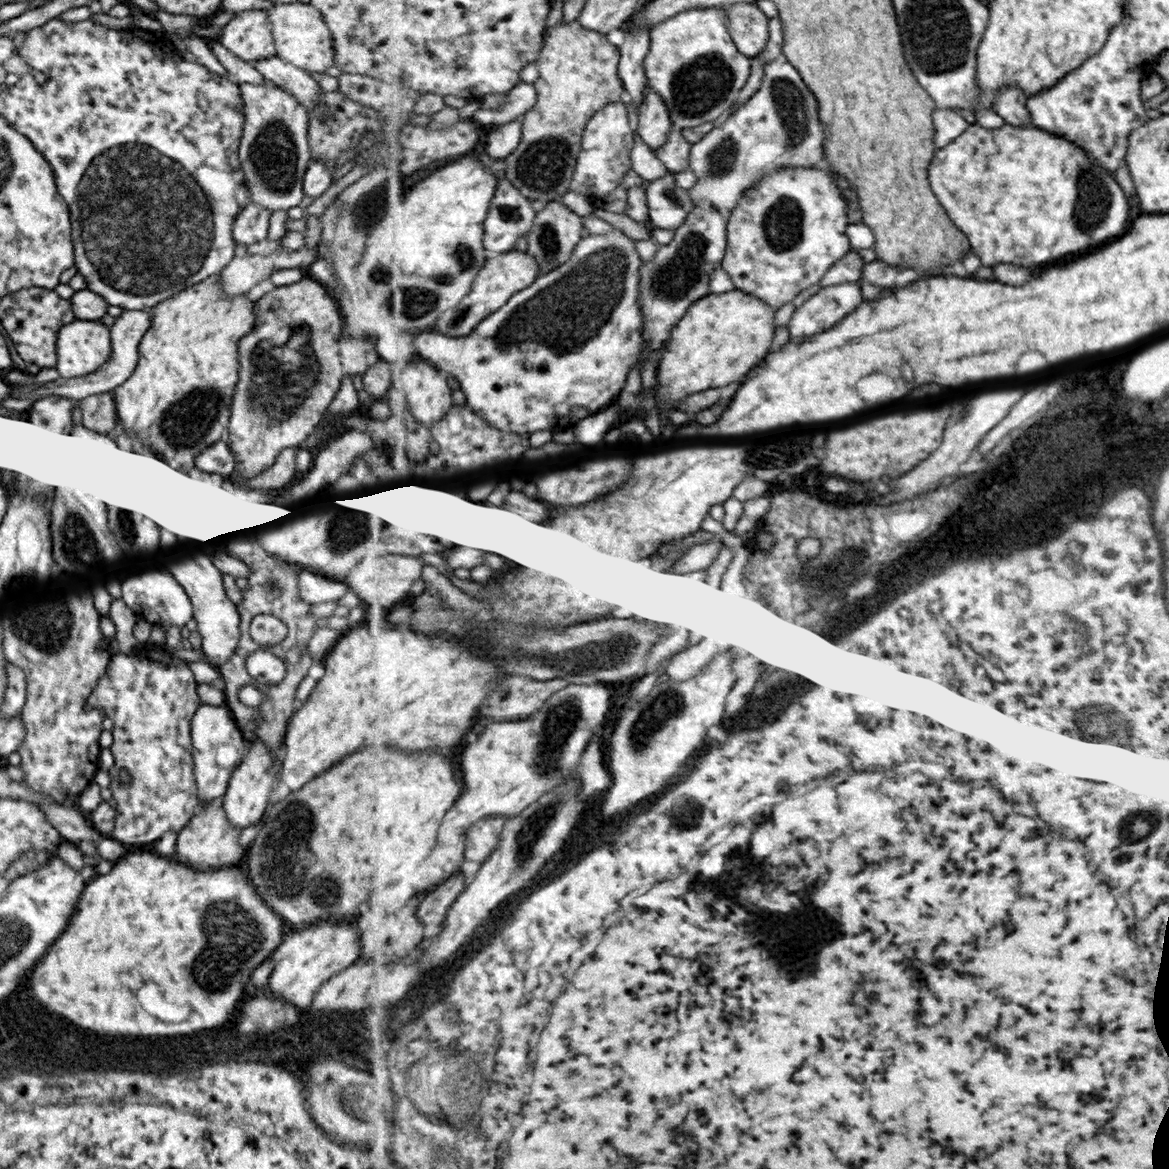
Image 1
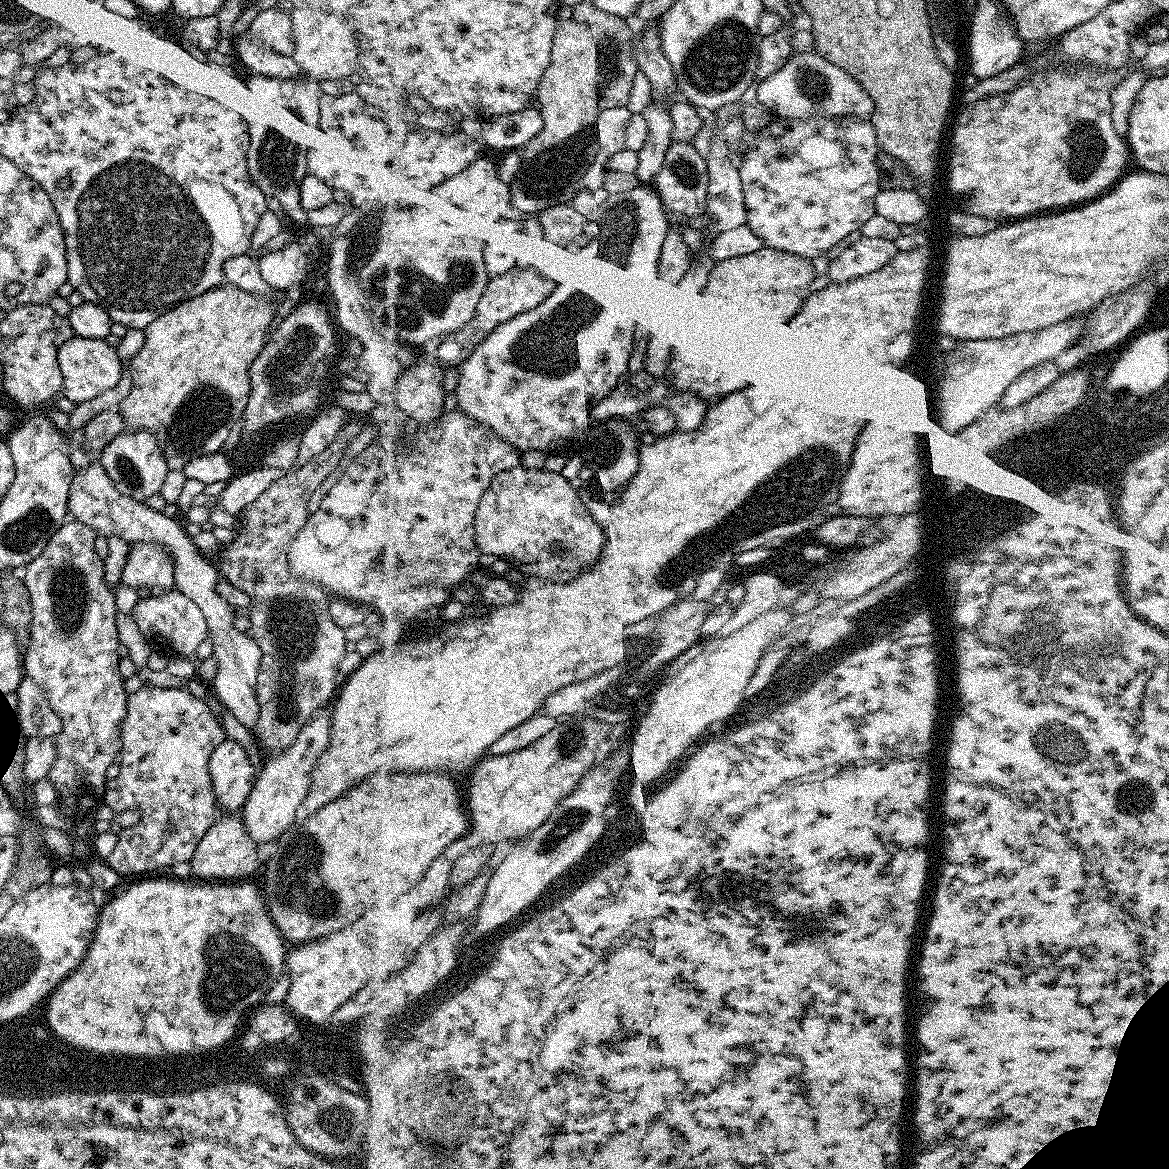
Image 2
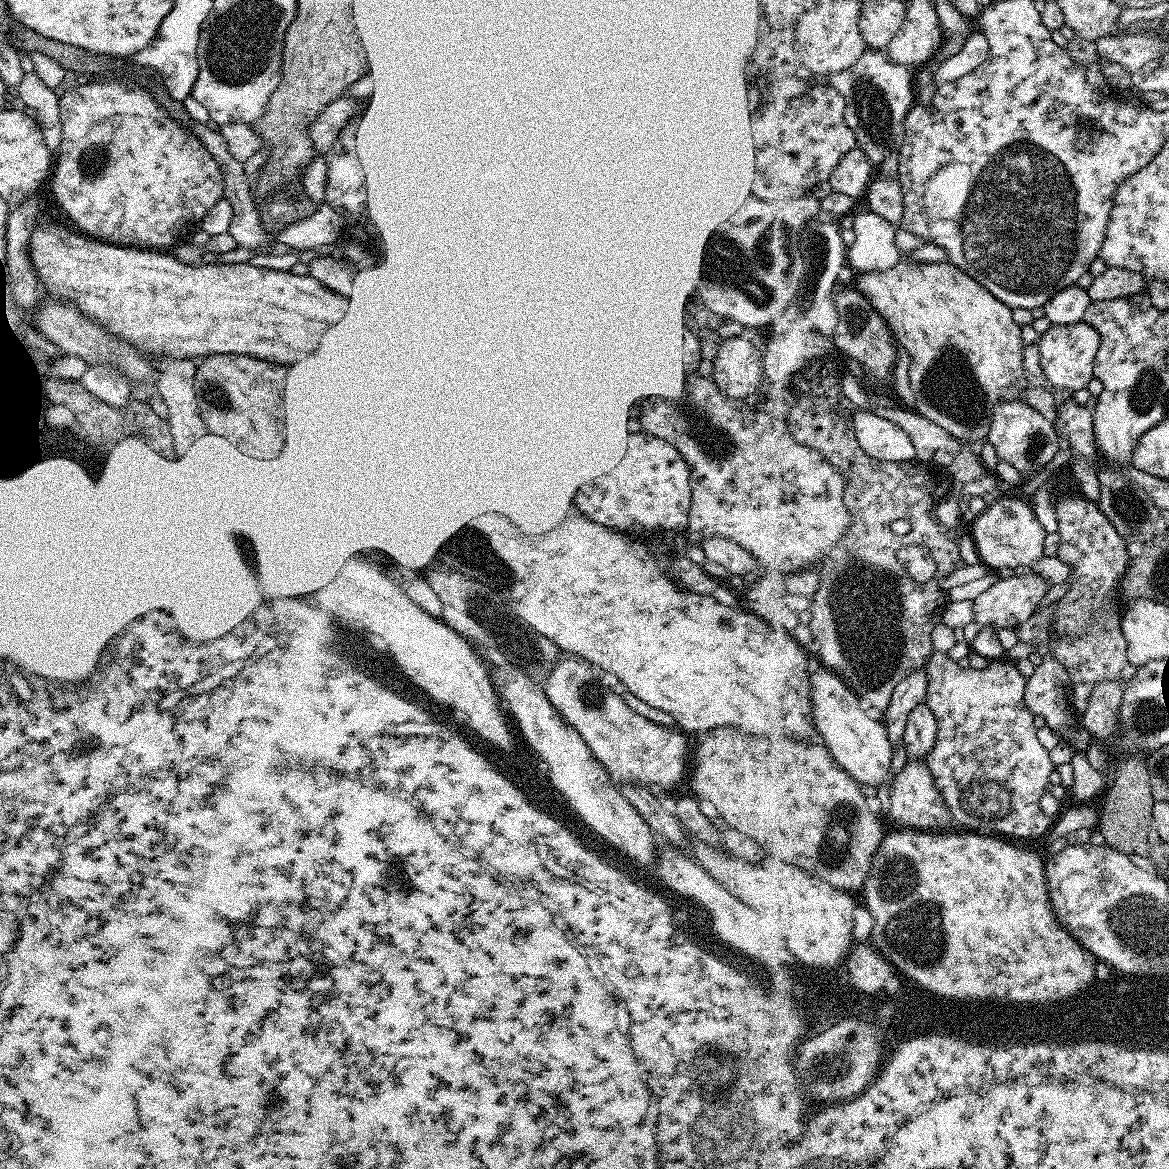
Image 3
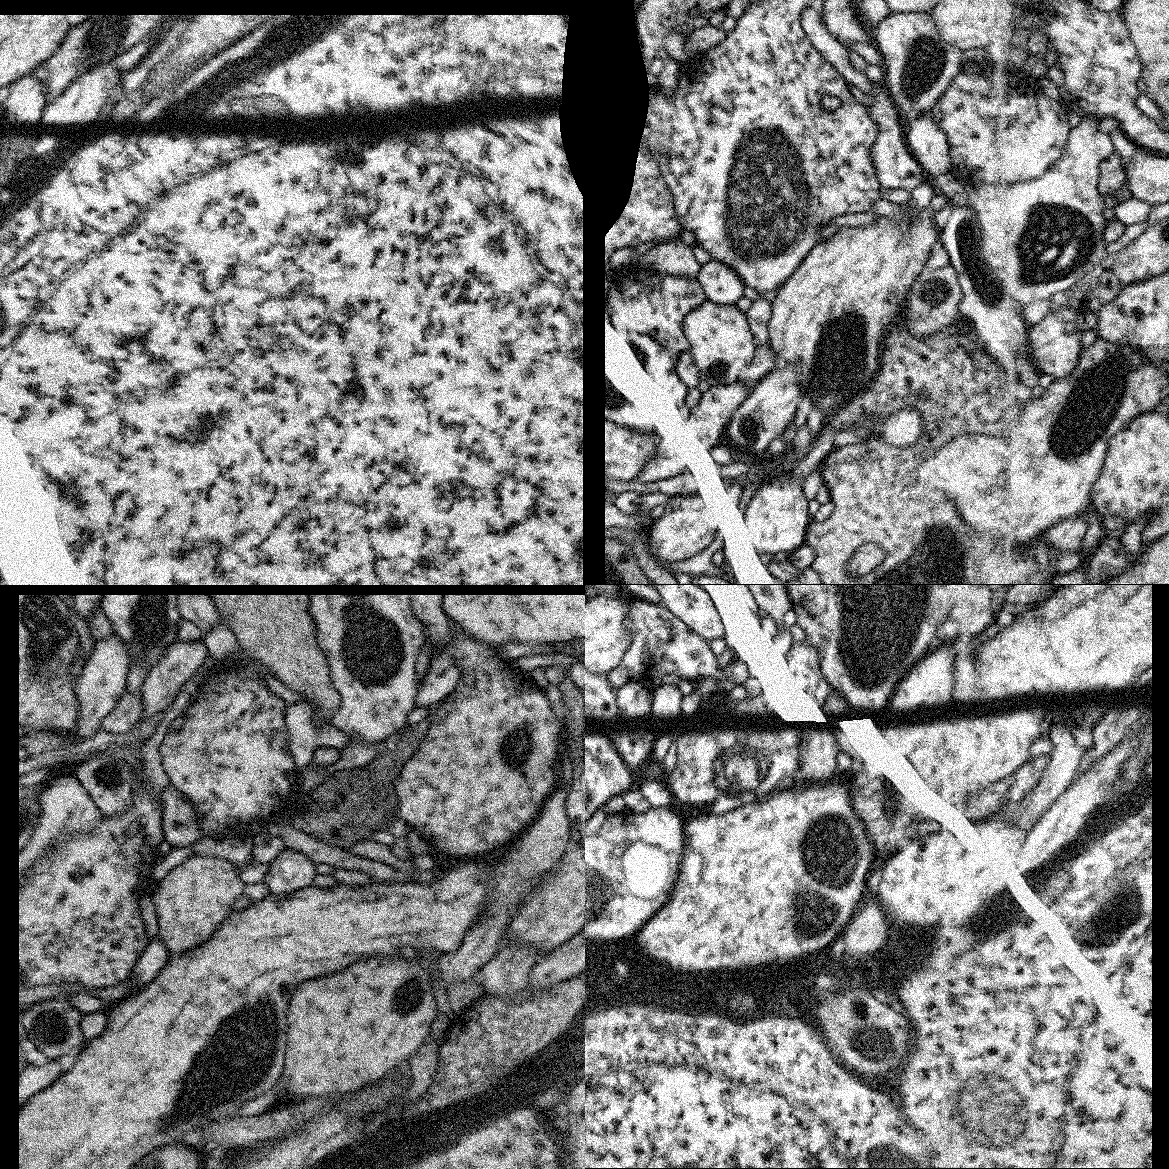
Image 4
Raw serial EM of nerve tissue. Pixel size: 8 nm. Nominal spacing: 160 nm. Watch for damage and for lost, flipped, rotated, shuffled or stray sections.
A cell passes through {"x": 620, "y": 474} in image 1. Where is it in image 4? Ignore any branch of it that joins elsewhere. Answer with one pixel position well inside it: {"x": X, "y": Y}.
{"x": 1148, "y": 465}

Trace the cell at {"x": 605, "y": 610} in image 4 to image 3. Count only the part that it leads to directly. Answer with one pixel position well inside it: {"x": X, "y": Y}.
{"x": 1153, "y": 631}

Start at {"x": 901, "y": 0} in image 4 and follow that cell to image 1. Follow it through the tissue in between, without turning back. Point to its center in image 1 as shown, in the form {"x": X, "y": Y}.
{"x": 247, "y": 36}

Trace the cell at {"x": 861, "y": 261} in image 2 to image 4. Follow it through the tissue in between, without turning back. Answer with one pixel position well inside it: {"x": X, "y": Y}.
{"x": 293, "y": 870}

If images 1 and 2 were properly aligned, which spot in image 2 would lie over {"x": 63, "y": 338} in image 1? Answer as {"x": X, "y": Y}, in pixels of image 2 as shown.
{"x": 57, "y": 359}

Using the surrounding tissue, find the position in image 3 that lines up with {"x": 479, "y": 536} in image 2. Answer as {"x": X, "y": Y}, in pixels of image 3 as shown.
{"x": 684, "y": 513}

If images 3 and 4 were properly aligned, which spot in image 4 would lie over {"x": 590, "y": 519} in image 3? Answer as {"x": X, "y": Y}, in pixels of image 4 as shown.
{"x": 30, "y": 1105}

